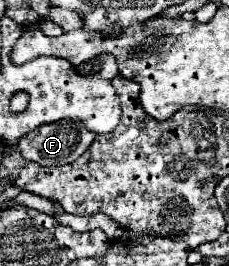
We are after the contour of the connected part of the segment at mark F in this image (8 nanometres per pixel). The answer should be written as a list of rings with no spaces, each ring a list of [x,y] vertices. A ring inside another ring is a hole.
[[[60,120],[52,124],[42,124],[34,132],[28,132],[26,136],[22,136],[18,140],[18,152],[26,160],[36,162],[40,166],[64,166],[80,158],[90,148],[94,138],[96,138],[96,132],[90,132],[88,128],[80,126],[76,120]]]

